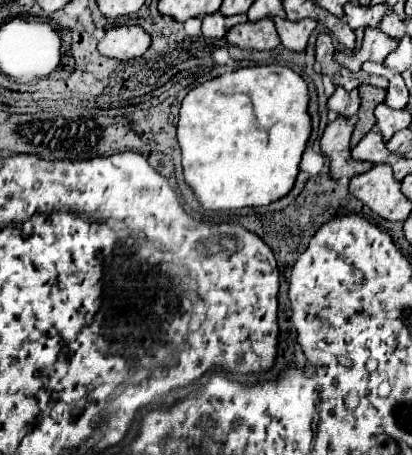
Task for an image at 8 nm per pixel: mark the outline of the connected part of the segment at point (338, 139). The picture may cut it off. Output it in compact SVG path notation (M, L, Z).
M336 118L330 122L320 138L320 150L330 160L330 176L332 180L340 178L354 178L372 168L370 162L356 162L350 156L350 136L352 136L352 124L344 118Z

